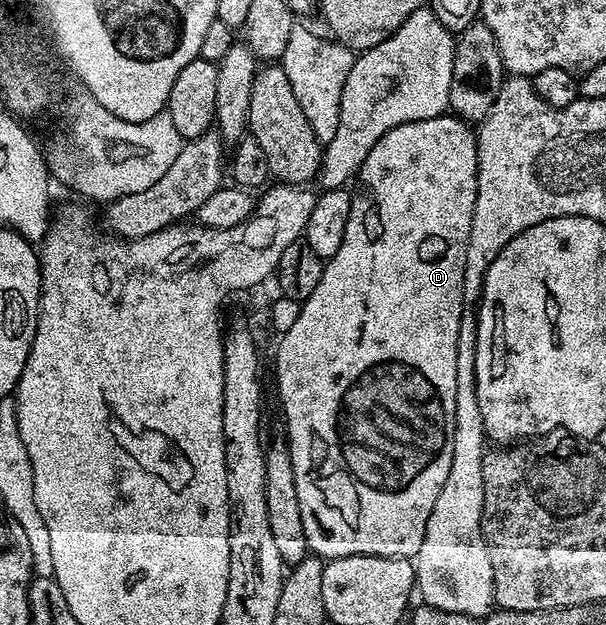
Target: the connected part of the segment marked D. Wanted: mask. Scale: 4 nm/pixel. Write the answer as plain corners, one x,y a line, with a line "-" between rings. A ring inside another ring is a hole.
445,114
426,118
418,122
406,122
402,126
394,126
380,139
366,154
364,165
360,167
360,193
357,191
352,197
350,222
346,222
346,234
342,238
342,246
338,246
338,254
326,261
322,270
322,282
314,289
310,298
303,300
298,318
294,326
286,330
279,337
280,345
276,348
276,388
280,391
280,404
284,407
284,420
288,423
288,453
294,466
296,485
298,486
298,510
302,510
302,530
306,530
306,542
309,549
321,558
335,558
338,556
402,556
415,557
416,551
422,546
422,538
426,534
426,522
430,518
430,510
434,510
434,502
438,502
438,494
442,494
442,485
446,482
446,474
450,474
450,458
454,454
454,386
456,385
456,355
458,354
458,326
462,322
465,310
464,303
464,271
466,270
466,246
470,238
470,226
474,214
476,201
476,132
465,121
455,114

